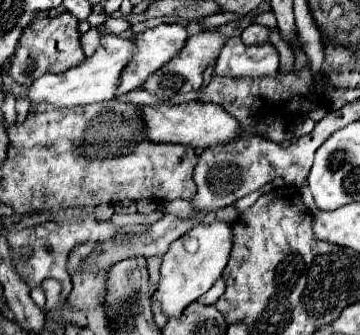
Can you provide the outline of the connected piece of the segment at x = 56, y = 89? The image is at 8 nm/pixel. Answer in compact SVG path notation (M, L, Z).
M109 32L99 34L99 46L93 52L93 56L87 56L83 62L77 66L69 68L67 72L61 74L43 74L39 76L27 92L27 98L33 104L47 102L53 108L75 108L75 106L87 106L95 102L105 102L115 98L115 88L117 88L117 78L121 76L121 70L125 68L125 62L133 56L133 44L131 40L123 36L115 36Z

